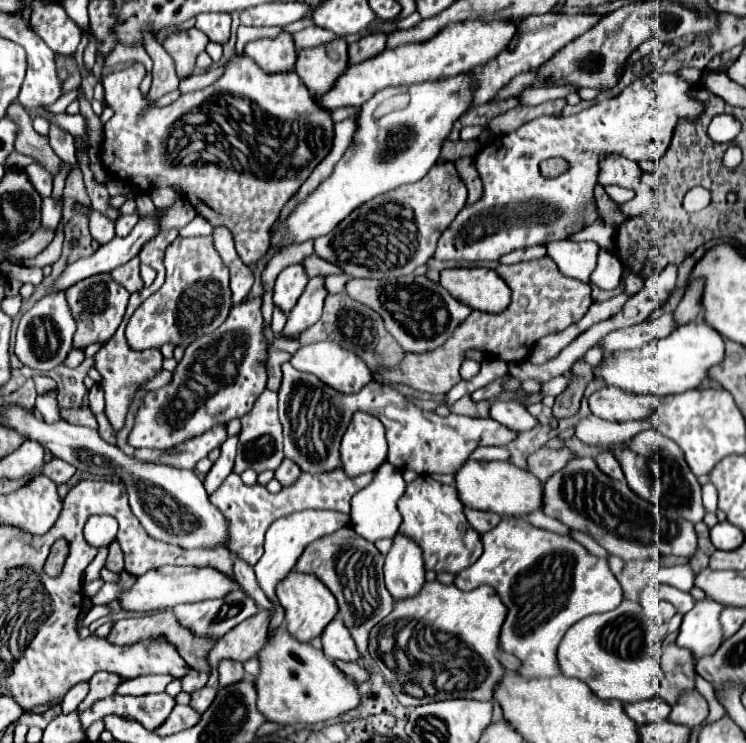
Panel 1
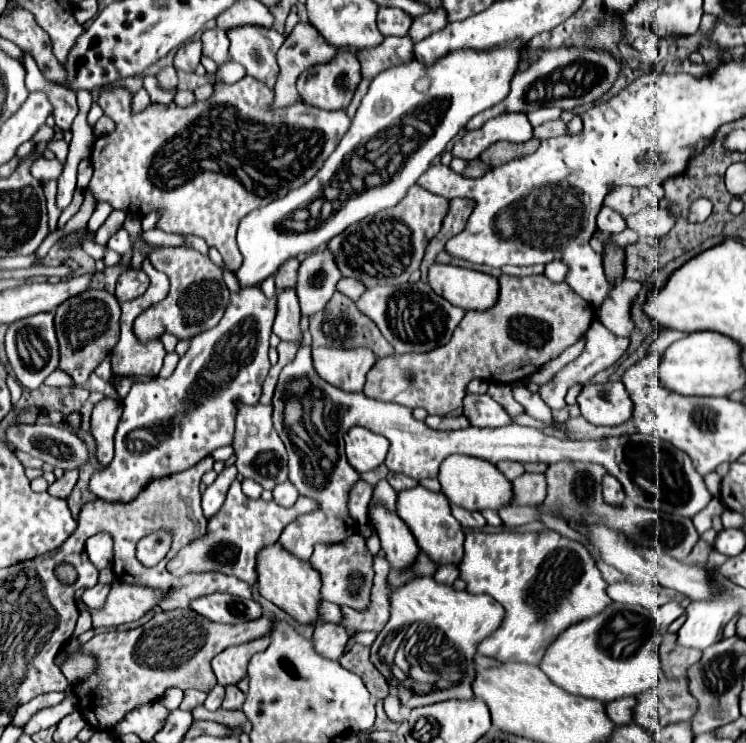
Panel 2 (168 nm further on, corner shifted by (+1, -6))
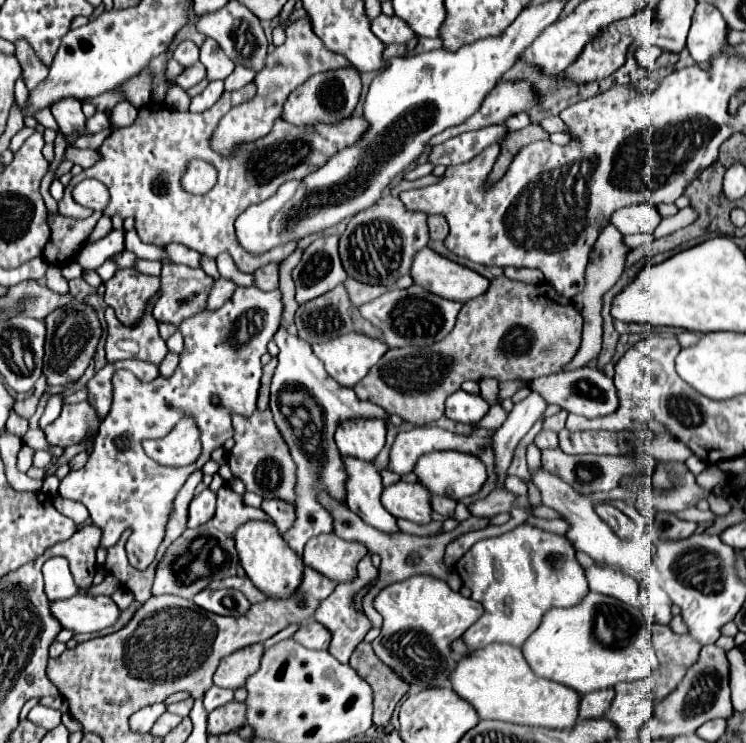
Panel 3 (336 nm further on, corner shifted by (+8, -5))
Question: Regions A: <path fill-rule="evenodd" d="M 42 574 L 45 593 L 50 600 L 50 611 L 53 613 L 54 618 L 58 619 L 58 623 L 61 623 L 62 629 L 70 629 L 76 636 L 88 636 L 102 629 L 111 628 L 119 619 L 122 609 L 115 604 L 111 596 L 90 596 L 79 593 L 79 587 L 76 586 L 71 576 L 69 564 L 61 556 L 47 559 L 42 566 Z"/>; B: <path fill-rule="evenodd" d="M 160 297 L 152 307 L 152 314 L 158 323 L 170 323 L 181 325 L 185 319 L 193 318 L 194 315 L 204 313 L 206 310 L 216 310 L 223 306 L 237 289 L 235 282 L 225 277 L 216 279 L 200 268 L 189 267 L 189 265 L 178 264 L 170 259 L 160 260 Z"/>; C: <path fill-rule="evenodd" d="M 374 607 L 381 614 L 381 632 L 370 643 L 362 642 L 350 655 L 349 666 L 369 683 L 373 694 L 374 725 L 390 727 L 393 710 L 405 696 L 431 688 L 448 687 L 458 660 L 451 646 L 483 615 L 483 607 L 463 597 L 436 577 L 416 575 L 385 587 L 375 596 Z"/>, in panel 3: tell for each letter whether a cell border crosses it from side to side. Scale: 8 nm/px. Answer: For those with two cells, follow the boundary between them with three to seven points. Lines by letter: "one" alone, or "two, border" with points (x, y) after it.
A: two, border (79, 593), (68, 598), (52, 600), (50, 602)
B: two, border (216, 280), (205, 300), (206, 309)
C: two, border (370, 643), (374, 654), (409, 686), (409, 692)

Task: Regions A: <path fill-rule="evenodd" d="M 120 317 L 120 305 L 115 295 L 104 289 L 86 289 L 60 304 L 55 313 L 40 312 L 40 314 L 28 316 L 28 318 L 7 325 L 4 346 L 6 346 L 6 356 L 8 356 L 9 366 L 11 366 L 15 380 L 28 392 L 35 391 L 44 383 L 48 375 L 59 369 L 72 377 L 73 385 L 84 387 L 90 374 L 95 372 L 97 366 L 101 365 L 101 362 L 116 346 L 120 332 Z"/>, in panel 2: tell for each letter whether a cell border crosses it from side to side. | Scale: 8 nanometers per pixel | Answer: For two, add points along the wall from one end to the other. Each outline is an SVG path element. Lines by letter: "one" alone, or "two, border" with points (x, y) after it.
A: two, border (54, 313), (53, 328), (58, 351), (57, 368)

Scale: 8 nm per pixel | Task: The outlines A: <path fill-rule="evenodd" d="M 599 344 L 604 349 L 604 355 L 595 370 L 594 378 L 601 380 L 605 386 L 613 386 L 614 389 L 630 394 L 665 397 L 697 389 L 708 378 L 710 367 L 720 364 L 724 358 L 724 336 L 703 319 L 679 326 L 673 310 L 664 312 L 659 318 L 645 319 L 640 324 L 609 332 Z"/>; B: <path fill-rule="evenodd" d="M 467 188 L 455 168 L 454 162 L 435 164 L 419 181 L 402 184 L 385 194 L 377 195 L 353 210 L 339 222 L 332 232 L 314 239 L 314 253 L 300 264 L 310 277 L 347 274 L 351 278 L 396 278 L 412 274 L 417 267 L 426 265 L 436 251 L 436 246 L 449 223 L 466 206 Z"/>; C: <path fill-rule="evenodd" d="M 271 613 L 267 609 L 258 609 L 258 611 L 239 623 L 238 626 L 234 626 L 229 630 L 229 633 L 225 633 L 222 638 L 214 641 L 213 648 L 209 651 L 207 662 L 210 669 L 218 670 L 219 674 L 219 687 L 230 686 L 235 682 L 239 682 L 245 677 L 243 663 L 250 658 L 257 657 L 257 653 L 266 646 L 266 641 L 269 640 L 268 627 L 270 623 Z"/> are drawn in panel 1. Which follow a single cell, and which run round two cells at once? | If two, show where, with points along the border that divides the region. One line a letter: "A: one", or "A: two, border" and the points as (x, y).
A: two, border (679, 327), (667, 336), (653, 338), (643, 345), (609, 350), (604, 353)
B: two, border (314, 253), (338, 265), (344, 272)
C: two, border (242, 663), (238, 660), (224, 657), (218, 662), (216, 669)

